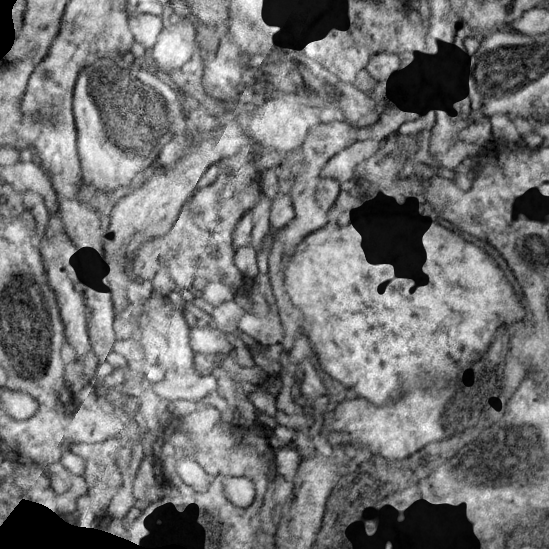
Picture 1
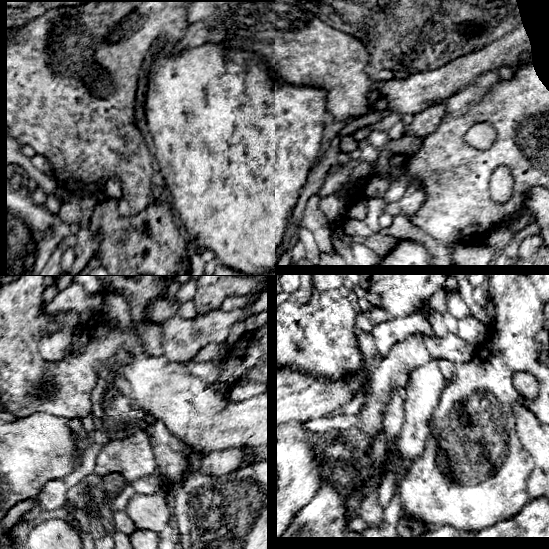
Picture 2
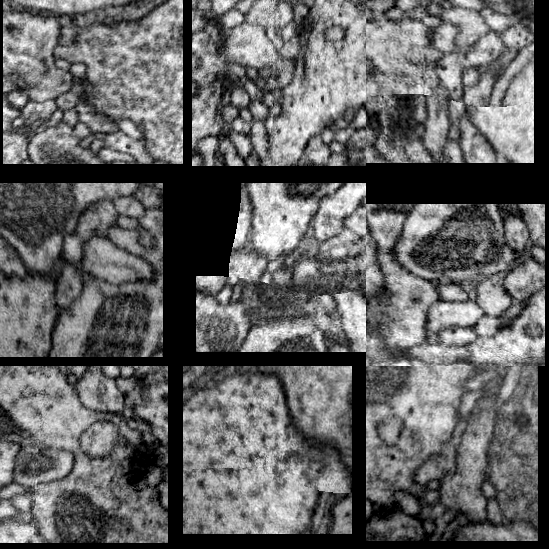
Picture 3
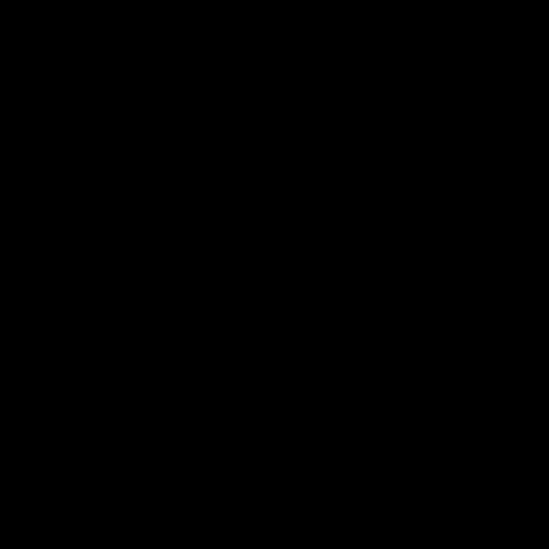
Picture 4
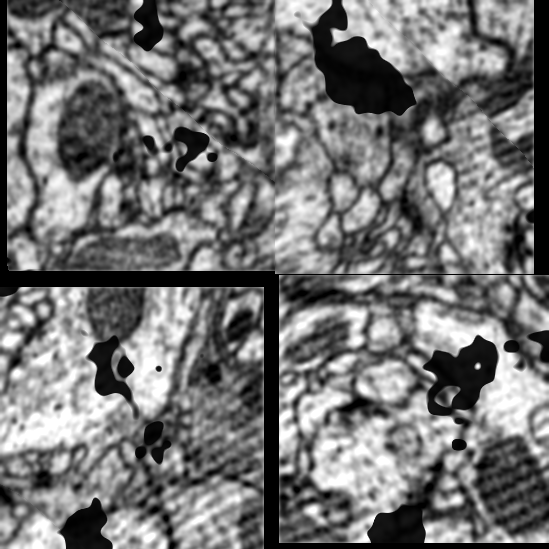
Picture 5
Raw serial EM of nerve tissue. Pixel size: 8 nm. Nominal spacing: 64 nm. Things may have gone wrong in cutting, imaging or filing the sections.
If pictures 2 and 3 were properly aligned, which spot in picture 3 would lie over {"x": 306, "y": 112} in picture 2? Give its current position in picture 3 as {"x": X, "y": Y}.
{"x": 262, "y": 389}

